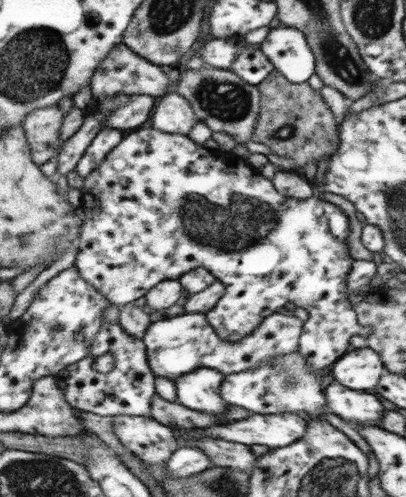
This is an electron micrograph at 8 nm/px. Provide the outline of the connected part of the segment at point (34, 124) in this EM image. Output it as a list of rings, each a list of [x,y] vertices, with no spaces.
[[[56,106],[31,111],[23,119],[22,127],[29,136],[30,148],[33,148],[33,160],[38,166],[50,168],[58,154],[58,144],[62,134],[62,111]]]

